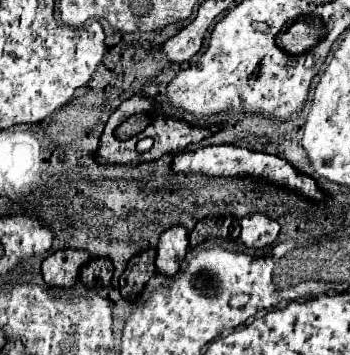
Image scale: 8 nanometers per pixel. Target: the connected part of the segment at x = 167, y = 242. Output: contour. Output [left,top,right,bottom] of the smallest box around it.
[155,227,189,277]

